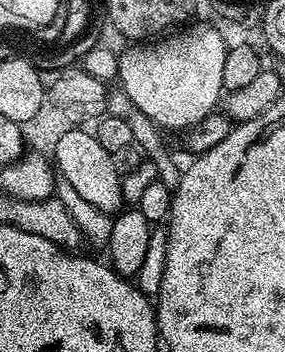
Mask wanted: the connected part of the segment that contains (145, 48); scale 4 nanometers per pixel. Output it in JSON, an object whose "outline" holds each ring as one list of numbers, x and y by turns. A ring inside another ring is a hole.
{"outline":[[204,24,187,25,178,31,155,39,150,43,140,42,129,45,118,57,118,84,125,90,129,100,143,110,144,114,162,130,168,128,195,127,204,117,215,111,223,93,224,54,228,44,212,26]]}

